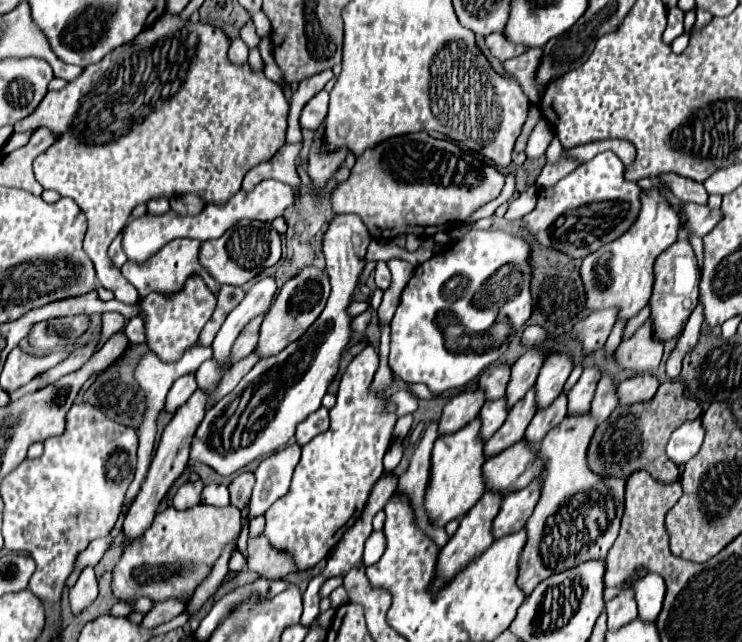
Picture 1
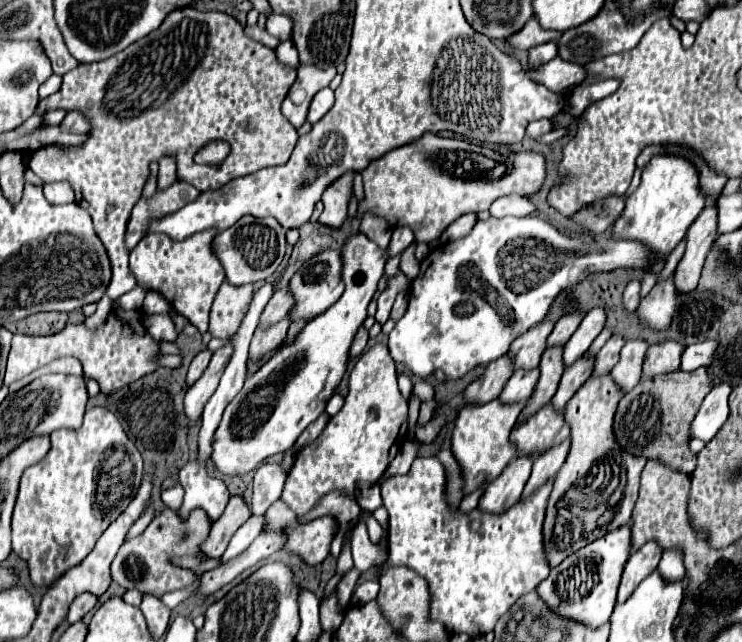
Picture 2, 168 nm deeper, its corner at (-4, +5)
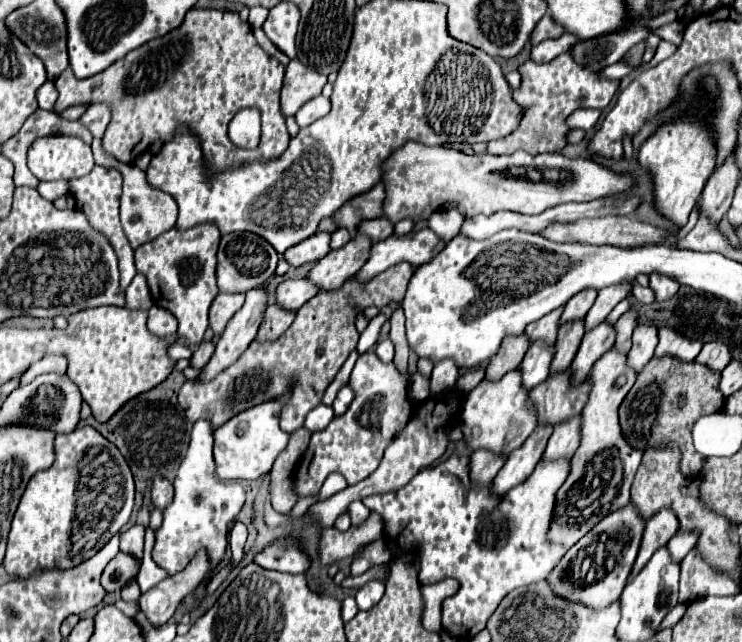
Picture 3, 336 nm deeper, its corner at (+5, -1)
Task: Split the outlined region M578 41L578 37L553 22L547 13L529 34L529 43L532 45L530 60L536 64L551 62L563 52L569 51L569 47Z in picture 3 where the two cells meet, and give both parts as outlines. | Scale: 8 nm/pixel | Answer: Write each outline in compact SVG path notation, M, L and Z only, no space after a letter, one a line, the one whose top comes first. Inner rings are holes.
M547 13L536 24L533 32L529 34L529 43L533 47L536 44L540 44L543 40L560 38L564 33L565 29L557 25L557 22L553 22L552 18L549 17L549 13Z
M565 31L560 38L543 40L540 44L536 44L531 48L530 60L536 64L545 64L551 62L563 52L569 51L569 47L579 39L574 34Z

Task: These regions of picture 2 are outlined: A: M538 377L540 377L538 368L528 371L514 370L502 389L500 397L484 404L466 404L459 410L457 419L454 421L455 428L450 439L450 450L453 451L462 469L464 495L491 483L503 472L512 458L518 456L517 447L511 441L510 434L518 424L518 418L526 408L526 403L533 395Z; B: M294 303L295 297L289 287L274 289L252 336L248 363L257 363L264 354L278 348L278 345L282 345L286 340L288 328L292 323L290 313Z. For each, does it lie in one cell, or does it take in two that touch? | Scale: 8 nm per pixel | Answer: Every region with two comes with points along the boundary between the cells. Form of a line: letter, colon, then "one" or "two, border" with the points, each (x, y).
A: two, border (499, 398), (507, 403), (515, 401), (526, 402)
B: two, border (289, 315), (267, 326), (258, 325)

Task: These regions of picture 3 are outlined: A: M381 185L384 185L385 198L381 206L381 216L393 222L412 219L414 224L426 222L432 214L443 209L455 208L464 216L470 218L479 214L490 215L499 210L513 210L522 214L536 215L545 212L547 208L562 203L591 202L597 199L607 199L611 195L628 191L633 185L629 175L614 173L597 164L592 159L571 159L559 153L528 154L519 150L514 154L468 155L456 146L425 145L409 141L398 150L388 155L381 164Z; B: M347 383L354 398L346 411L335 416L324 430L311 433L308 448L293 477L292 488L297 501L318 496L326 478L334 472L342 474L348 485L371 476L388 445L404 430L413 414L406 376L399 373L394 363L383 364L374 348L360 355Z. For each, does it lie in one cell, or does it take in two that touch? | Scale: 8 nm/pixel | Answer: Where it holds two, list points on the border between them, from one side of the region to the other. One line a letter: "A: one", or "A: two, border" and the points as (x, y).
A: one
B: one

